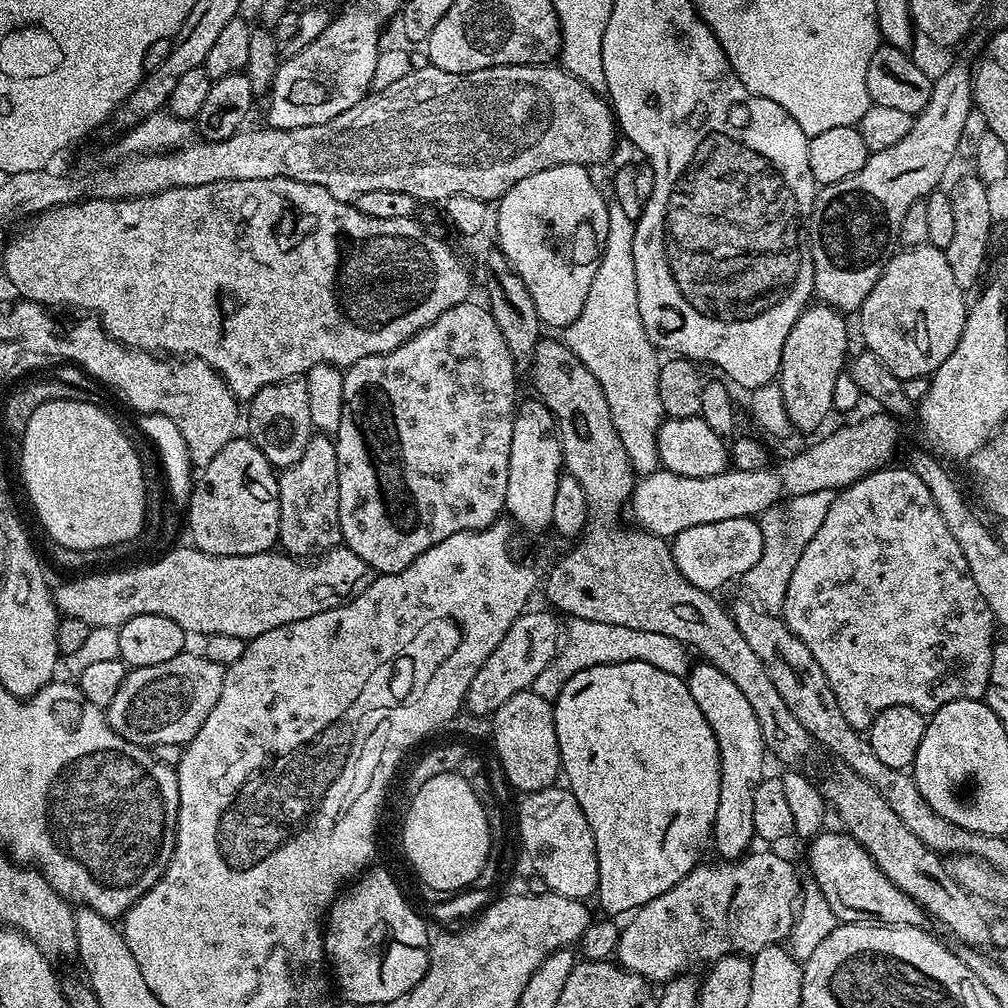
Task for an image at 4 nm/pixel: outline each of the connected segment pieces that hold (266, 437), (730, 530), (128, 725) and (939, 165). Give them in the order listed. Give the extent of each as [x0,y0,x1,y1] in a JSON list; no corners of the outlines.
[[246,378,314,470],[671,517,764,593],[106,650,225,750],[808,64,974,314]]

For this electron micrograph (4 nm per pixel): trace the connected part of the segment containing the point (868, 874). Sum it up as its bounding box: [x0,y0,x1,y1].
[808,830,926,928]

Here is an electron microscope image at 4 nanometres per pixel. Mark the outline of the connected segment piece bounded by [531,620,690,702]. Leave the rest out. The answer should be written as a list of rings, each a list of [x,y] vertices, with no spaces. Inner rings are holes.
[[[572,620],[572,640],[565,639],[561,643],[556,656],[538,674],[532,684],[531,691],[542,698],[555,701],[564,683],[578,670],[603,664],[618,662],[650,662],[650,666],[658,666],[658,670],[666,670],[666,674],[683,677],[690,667],[690,652],[685,645],[674,638],[666,638],[666,634],[650,634],[650,630],[630,630],[630,626],[610,626],[610,622],[590,622],[589,620]]]

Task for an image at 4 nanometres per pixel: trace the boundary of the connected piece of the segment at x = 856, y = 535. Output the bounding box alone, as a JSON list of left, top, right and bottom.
[782,466,998,730]

